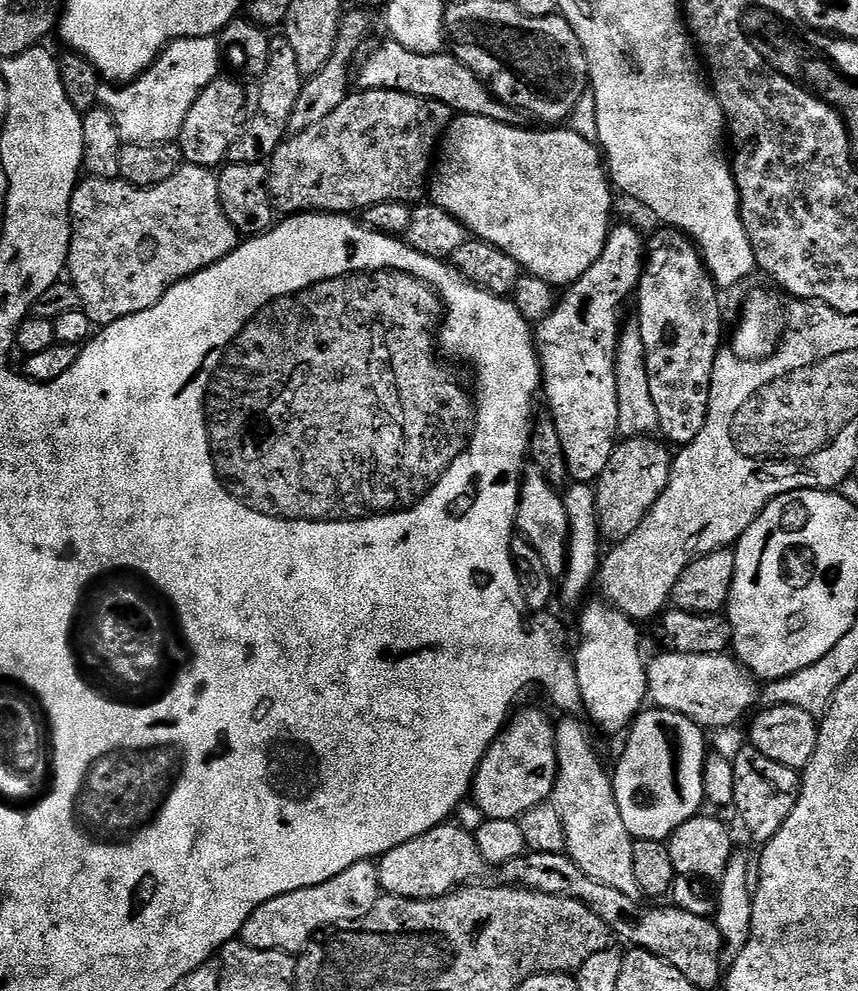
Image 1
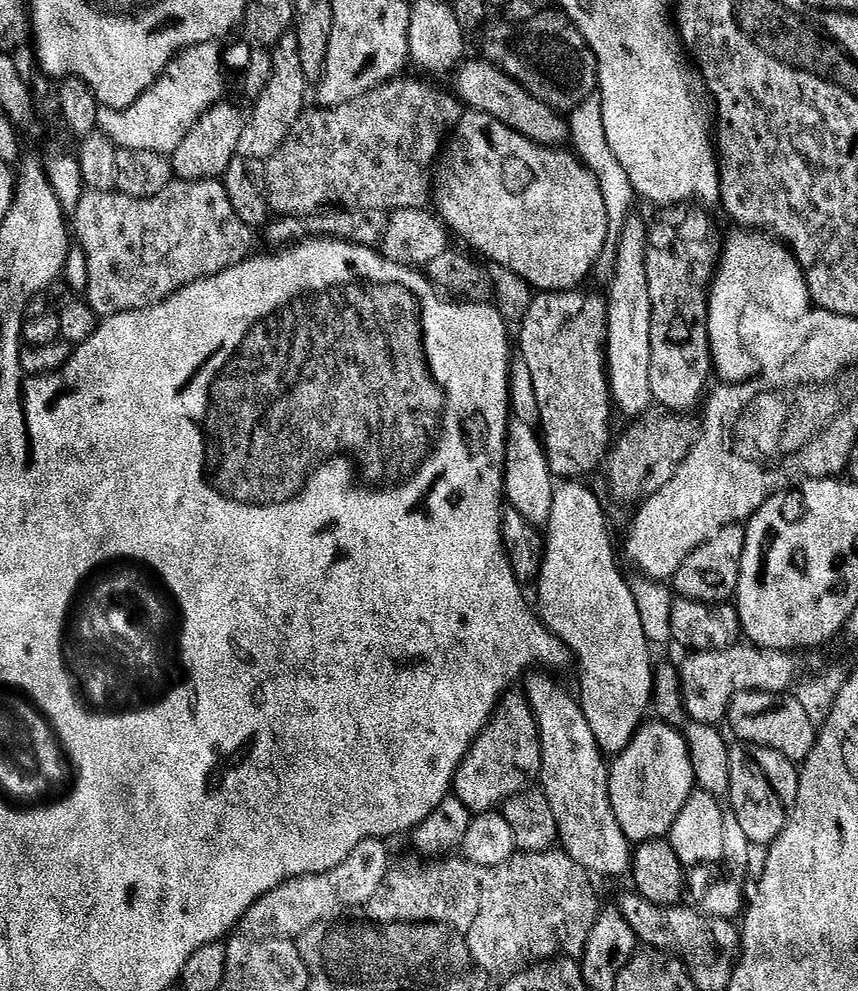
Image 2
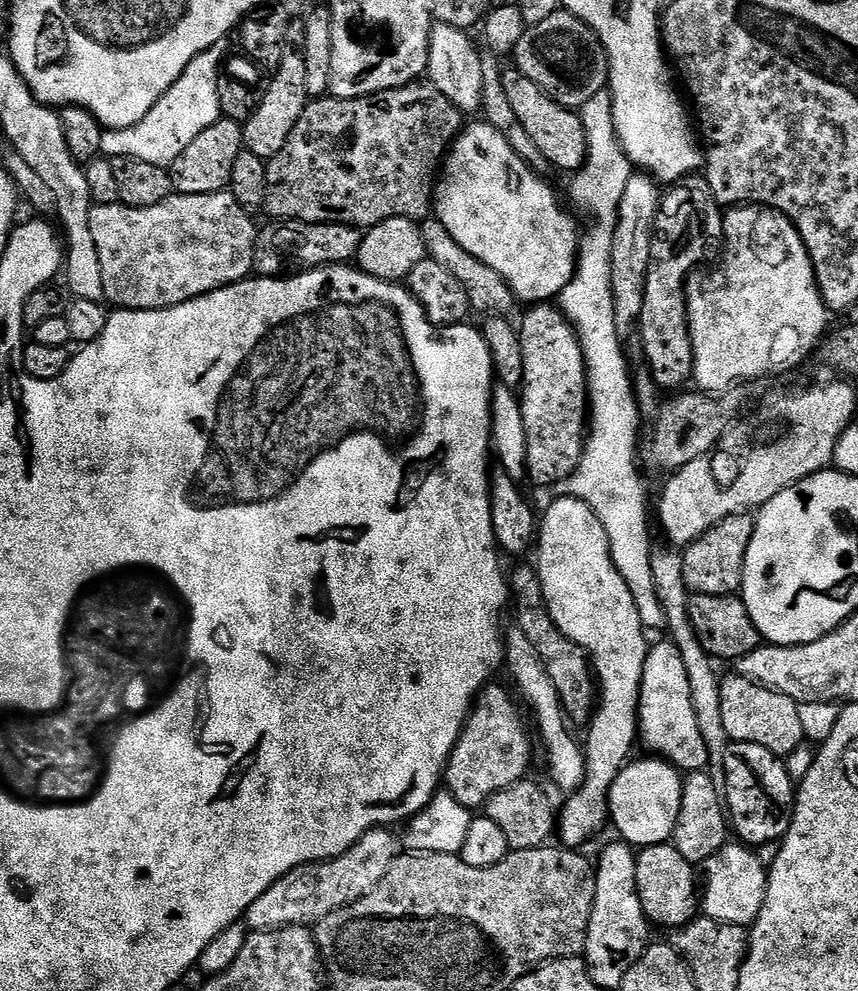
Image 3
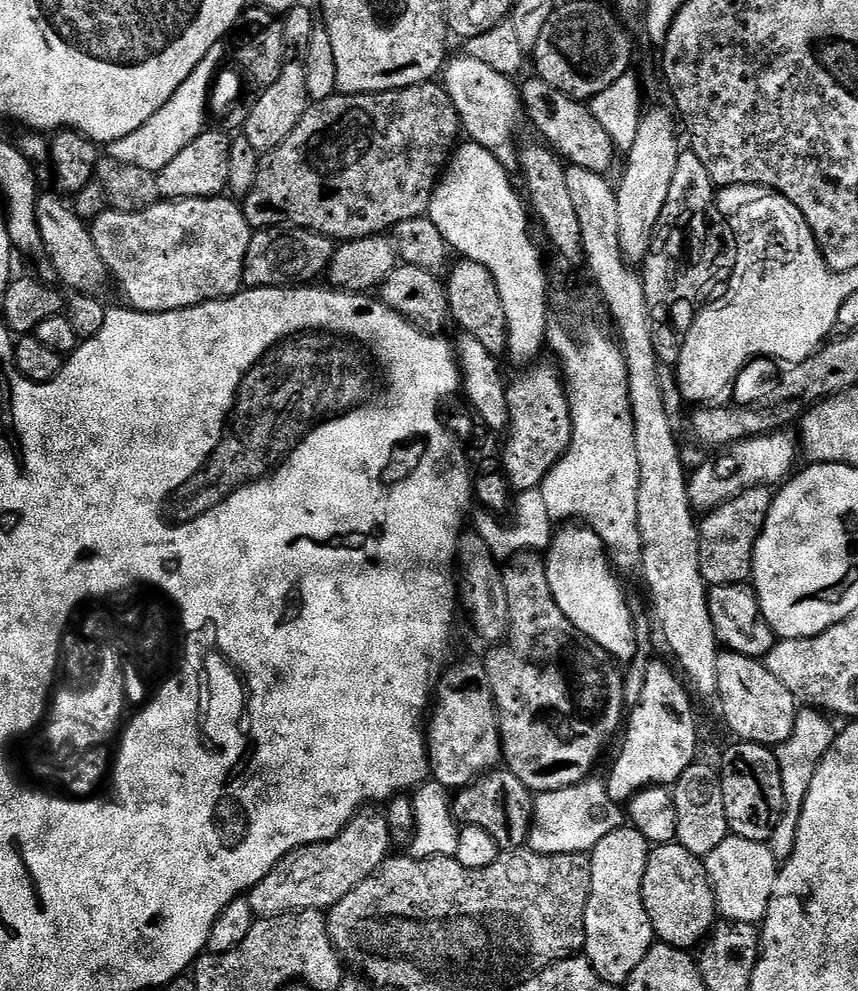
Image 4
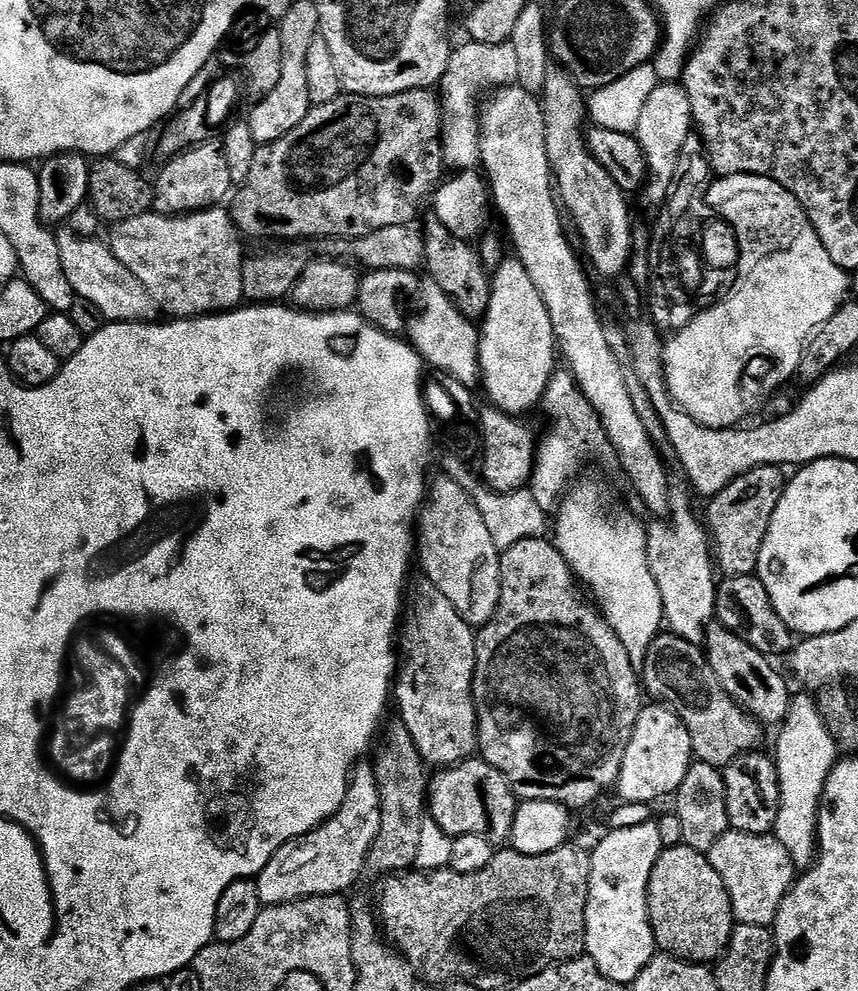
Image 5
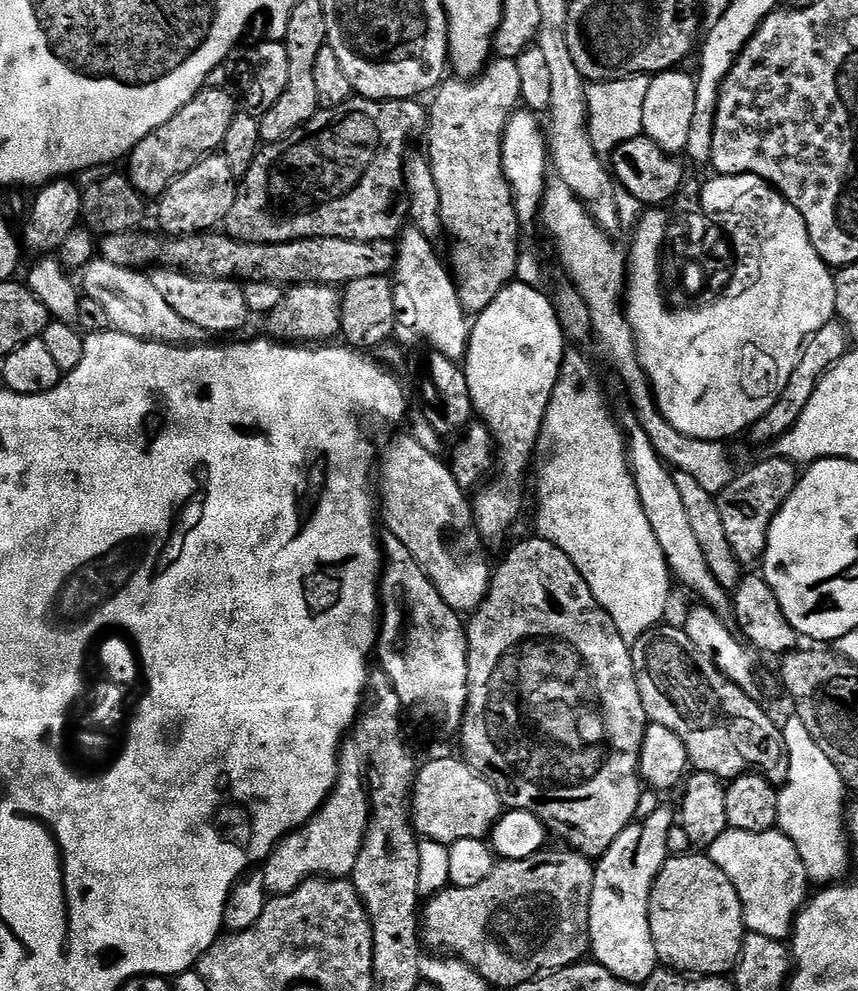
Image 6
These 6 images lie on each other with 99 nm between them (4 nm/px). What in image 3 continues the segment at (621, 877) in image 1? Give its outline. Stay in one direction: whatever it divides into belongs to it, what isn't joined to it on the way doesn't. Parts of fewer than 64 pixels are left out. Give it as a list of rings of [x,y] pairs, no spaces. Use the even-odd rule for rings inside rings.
[[[518,626],[505,631],[502,636],[504,642],[504,659],[506,661],[506,672],[512,675],[516,683],[515,691],[521,692],[532,712],[536,715],[536,724],[540,727],[540,740],[544,743],[544,752],[548,755],[548,772],[552,780],[564,791],[564,794],[571,794],[576,791],[584,782],[584,749],[581,741],[576,741],[574,733],[568,729],[570,717],[564,711],[564,704],[560,700],[558,690],[554,686],[554,678],[546,670],[538,650],[526,638],[526,634]]]

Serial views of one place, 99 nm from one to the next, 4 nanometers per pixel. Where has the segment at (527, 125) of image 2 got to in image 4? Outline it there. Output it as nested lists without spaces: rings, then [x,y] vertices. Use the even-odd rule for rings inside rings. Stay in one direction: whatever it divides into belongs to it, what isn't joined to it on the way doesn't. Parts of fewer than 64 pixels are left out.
[[[531,79],[520,88],[520,103],[527,123],[529,120],[540,131],[539,139],[571,167],[608,174],[616,160],[618,149],[602,122],[594,118],[591,107],[554,90],[554,86],[550,86],[545,80]]]

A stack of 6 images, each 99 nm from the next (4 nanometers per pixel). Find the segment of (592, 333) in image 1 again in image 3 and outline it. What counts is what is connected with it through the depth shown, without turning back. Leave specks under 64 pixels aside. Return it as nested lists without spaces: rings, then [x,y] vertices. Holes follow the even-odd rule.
[[[555,303],[534,304],[527,309],[518,331],[522,342],[522,363],[526,366],[524,387],[518,395],[522,406],[522,422],[526,422],[527,477],[540,486],[555,487],[577,470],[589,431],[587,367],[582,346],[571,322]]]

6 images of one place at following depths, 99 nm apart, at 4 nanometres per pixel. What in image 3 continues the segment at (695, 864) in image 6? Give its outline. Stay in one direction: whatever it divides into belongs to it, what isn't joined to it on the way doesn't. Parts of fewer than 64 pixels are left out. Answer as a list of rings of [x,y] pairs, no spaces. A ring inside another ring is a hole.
[[[655,844],[636,852],[638,866],[638,898],[642,898],[642,910],[653,925],[661,924],[667,930],[683,928],[698,916],[698,872],[694,865],[671,844]]]

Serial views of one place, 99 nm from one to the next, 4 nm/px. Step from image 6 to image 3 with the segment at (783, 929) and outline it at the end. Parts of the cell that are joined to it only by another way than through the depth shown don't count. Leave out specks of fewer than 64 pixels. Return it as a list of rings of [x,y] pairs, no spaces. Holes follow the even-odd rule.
[[[740,842],[723,844],[709,860],[702,865],[702,912],[712,920],[726,922],[727,924],[742,924],[751,926],[756,923],[758,914],[766,902],[768,889],[768,868],[755,856],[751,847]]]

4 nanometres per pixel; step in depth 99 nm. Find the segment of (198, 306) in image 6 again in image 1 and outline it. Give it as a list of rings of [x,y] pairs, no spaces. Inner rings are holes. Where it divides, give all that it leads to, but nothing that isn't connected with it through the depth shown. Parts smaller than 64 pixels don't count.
[[[183,163],[166,182],[158,182],[149,188],[139,188],[130,182],[122,179],[107,180],[97,176],[88,176],[81,179],[75,190],[72,191],[72,201],[70,202],[70,218],[72,219],[72,237],[66,257],[66,276],[78,290],[78,298],[82,311],[92,320],[93,325],[107,326],[109,324],[121,323],[127,316],[139,316],[142,310],[150,310],[164,295],[178,282],[189,280],[194,274],[222,262],[242,243],[242,235],[227,218],[223,212],[222,202],[219,201],[219,182],[218,176],[213,169],[194,166],[193,164]]]

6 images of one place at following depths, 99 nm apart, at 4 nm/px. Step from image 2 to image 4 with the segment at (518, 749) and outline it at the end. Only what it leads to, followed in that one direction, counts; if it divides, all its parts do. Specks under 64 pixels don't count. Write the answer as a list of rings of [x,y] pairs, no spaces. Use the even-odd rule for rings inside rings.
[[[479,659],[468,660],[457,668],[451,668],[438,681],[434,707],[426,720],[426,739],[431,779],[436,780],[443,788],[459,790],[469,788],[475,780],[481,780],[487,772],[493,771],[501,763],[504,747],[500,741],[500,716],[496,712],[494,694],[488,685],[488,675],[483,663]]]

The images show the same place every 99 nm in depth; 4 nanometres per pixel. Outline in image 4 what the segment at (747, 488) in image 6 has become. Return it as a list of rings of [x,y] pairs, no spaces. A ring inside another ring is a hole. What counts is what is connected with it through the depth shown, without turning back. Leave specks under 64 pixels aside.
[[[771,487],[751,488],[738,494],[733,500],[727,500],[720,508],[714,508],[699,521],[701,574],[708,588],[748,584],[752,579],[752,563],[756,543],[766,526],[766,518],[772,509],[774,492]]]

